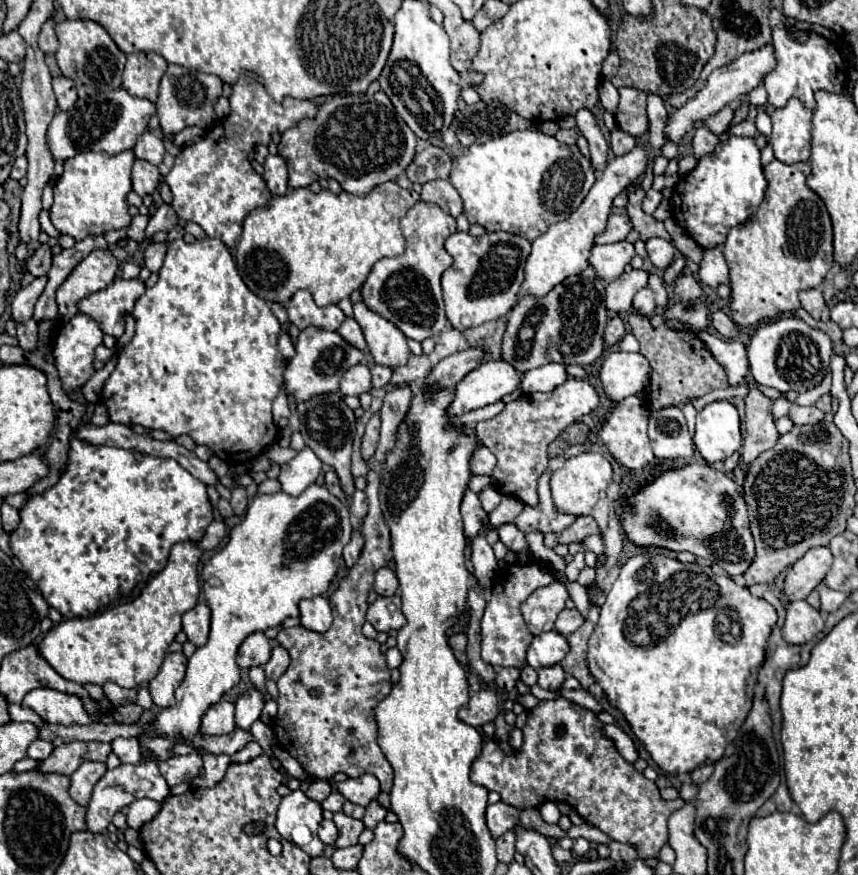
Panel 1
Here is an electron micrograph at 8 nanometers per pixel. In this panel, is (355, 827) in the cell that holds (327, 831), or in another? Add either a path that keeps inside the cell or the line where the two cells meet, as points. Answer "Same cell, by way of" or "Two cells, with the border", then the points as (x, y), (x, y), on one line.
Two cells, with the border (333, 820), (334, 824), (336, 825), (336, 828), (338, 829), (338, 837), (334, 845)

